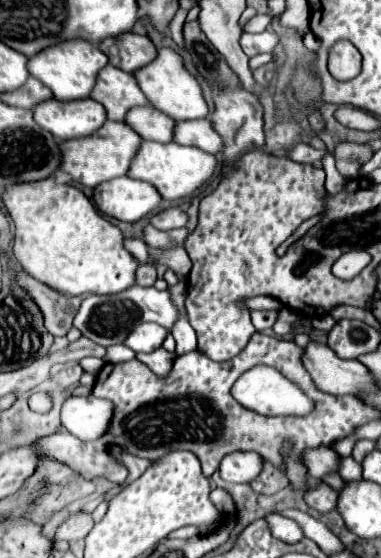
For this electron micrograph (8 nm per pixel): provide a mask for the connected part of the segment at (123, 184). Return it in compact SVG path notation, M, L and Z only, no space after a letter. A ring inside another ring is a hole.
M118 177L94 187L96 207L120 221L138 221L158 209L162 197L154 187L130 177Z

